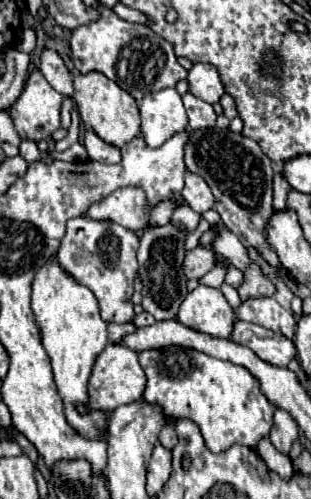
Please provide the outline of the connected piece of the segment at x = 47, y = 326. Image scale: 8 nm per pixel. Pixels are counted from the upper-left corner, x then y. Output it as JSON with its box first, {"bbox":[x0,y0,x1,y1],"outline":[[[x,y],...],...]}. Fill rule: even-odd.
{"bbox":[31,260,109,438],"outline":[[[49,260],[41,272],[37,272],[35,282],[33,282],[33,296],[31,296],[31,310],[33,310],[33,318],[35,324],[39,328],[39,336],[41,336],[41,344],[47,350],[49,358],[51,358],[51,366],[53,366],[53,374],[55,374],[55,384],[59,390],[59,396],[63,400],[63,408],[65,408],[65,418],[67,422],[73,426],[73,430],[77,430],[83,438],[101,438],[109,426],[109,412],[105,410],[95,410],[89,406],[89,394],[87,394],[87,382],[95,364],[97,354],[107,346],[107,324],[101,320],[99,316],[99,304],[97,298],[93,296],[93,292],[81,284],[77,284],[69,274],[65,274],[59,266],[57,260]],[[79,408],[87,408],[87,412],[79,412]]]}

